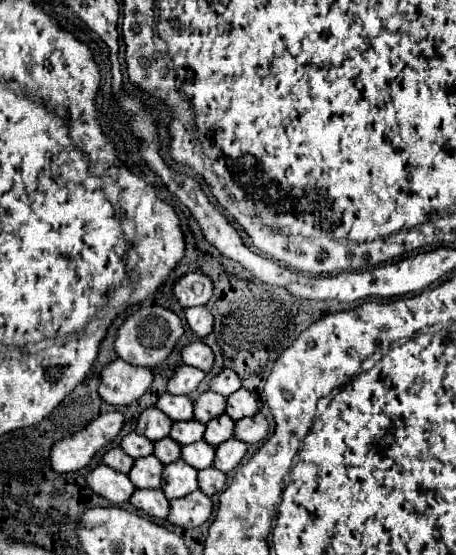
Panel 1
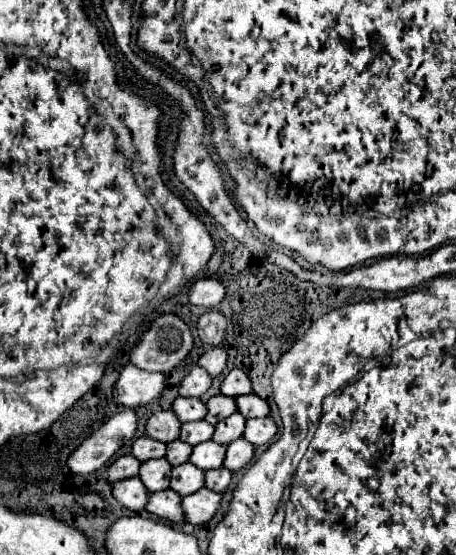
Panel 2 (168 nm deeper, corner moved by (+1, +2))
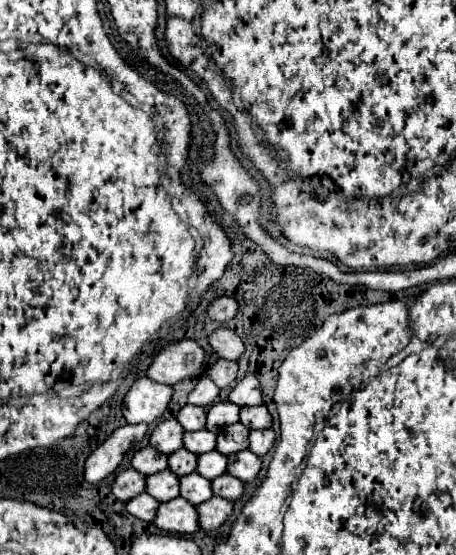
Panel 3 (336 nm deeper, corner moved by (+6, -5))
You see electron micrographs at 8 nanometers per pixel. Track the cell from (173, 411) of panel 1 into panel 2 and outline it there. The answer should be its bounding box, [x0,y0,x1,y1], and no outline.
[173,398,207,422]

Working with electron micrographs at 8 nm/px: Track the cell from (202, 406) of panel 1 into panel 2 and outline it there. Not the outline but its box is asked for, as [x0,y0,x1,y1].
[205,394,237,424]

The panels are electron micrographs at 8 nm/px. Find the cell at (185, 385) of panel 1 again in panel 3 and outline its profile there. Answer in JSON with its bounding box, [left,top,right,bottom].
[188,377,220,407]

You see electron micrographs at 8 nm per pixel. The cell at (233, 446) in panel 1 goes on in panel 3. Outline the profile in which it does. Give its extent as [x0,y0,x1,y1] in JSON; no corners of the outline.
[228,449,262,481]

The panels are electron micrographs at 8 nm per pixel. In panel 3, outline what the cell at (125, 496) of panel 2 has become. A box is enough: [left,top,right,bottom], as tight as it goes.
[126,493,158,523]

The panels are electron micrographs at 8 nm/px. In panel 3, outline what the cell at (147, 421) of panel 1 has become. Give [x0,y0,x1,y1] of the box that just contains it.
[150,419,184,455]

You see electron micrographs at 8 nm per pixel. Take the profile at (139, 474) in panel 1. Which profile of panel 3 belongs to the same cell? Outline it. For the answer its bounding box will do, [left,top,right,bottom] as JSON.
[146,469,180,503]

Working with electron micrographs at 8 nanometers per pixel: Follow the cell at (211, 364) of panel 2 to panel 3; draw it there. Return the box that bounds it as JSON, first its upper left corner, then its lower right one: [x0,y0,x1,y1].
[208,359,238,389]

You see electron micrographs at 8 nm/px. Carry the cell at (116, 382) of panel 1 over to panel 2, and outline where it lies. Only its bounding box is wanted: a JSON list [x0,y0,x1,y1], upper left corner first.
[113,364,165,406]

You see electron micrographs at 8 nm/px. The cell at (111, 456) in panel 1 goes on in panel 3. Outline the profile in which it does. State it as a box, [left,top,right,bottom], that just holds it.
[112,469,146,503]

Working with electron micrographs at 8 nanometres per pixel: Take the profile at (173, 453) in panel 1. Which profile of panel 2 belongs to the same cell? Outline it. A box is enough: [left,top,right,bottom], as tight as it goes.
[165,440,193,466]

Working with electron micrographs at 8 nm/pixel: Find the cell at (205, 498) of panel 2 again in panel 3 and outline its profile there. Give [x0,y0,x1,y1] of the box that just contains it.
[198,497,234,531]

